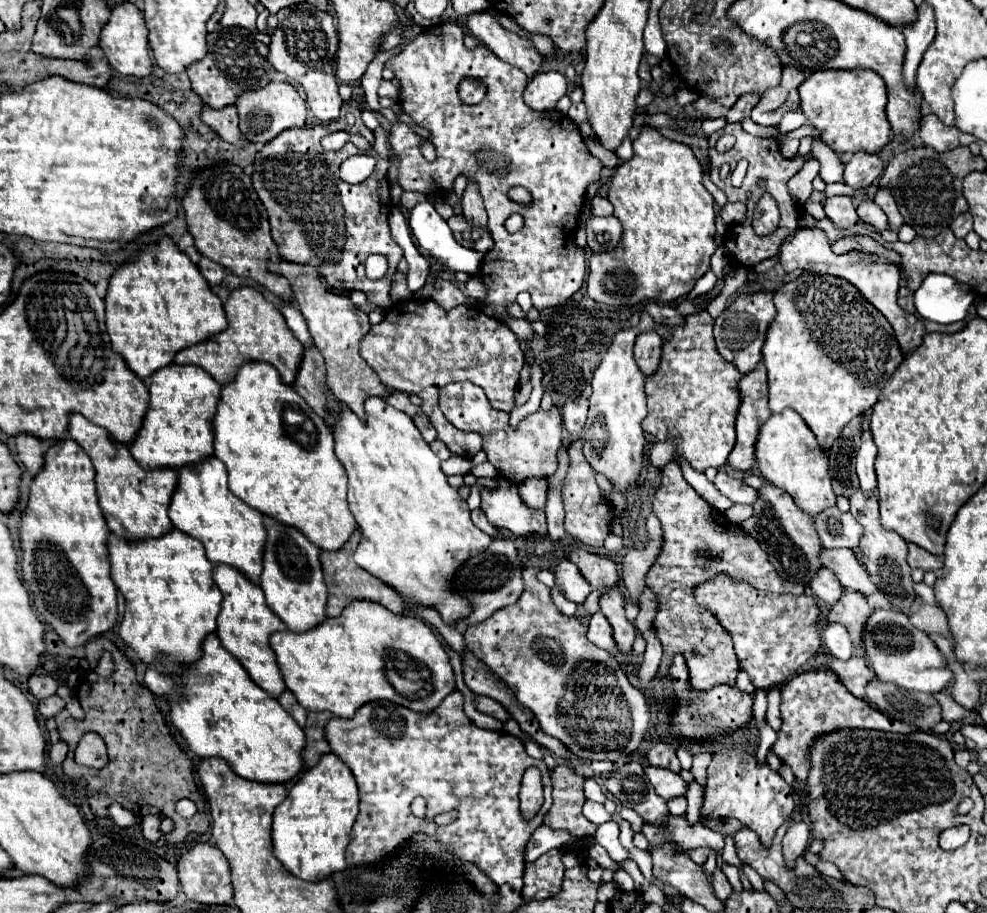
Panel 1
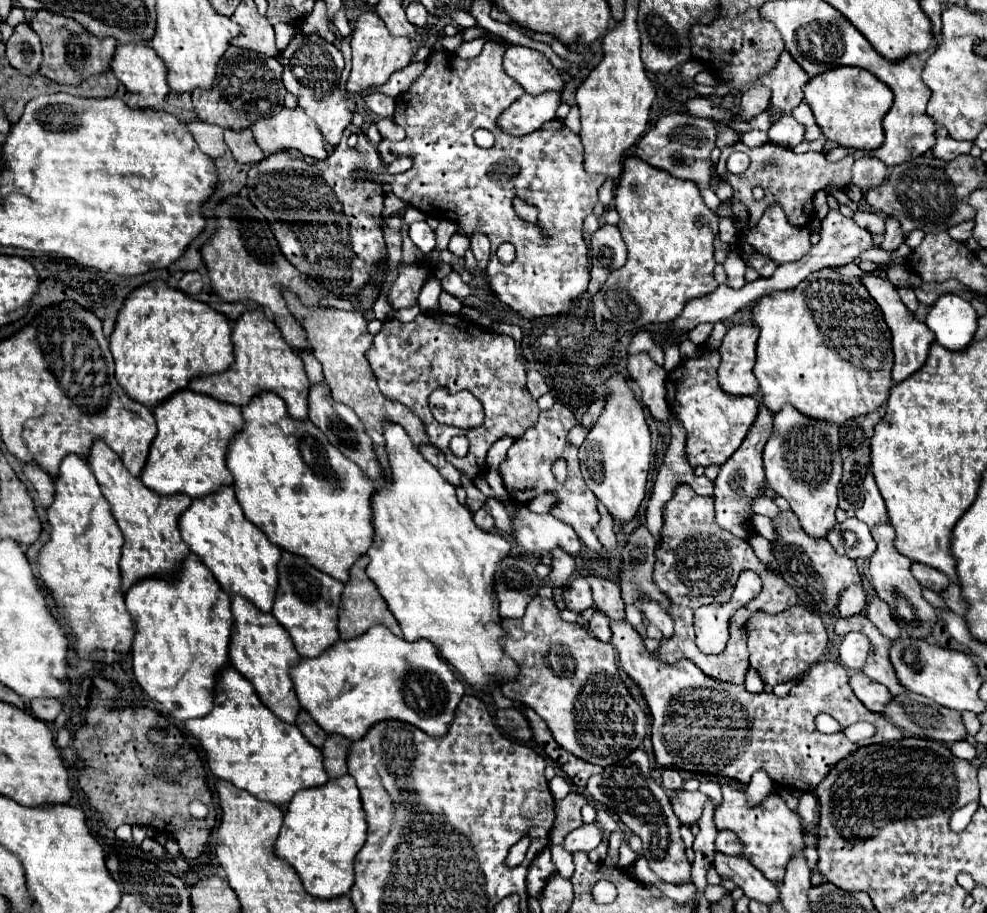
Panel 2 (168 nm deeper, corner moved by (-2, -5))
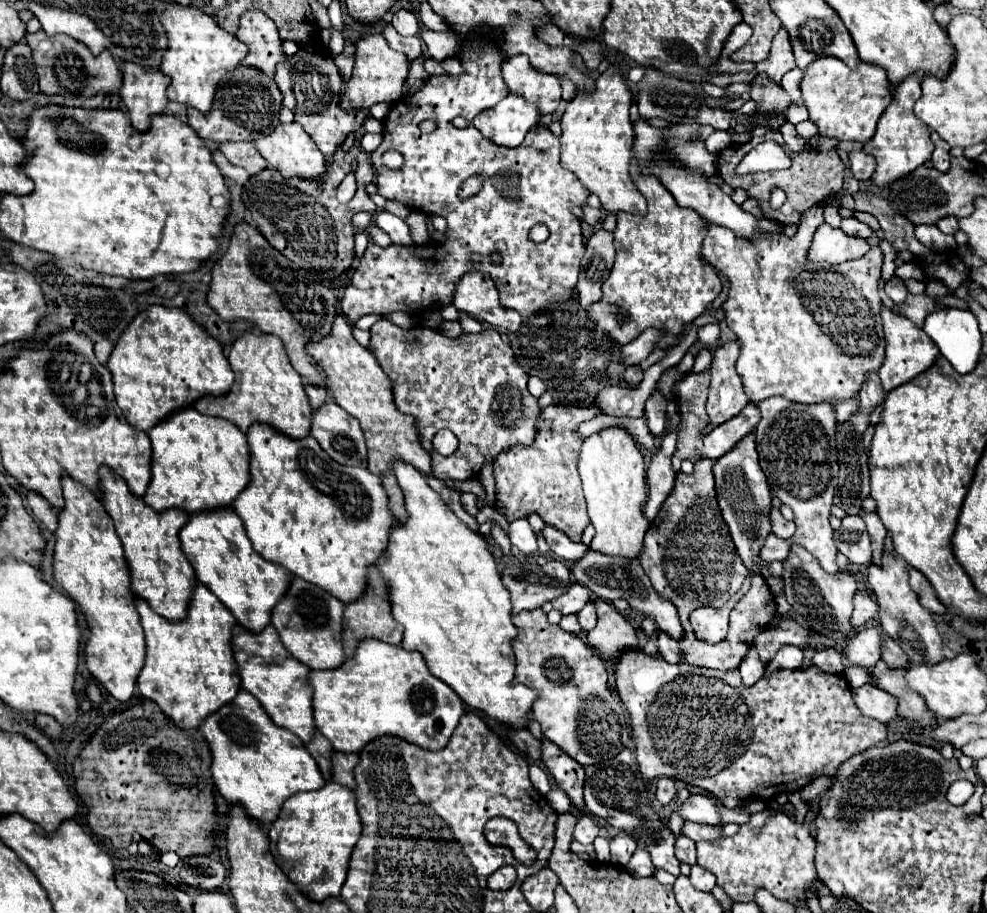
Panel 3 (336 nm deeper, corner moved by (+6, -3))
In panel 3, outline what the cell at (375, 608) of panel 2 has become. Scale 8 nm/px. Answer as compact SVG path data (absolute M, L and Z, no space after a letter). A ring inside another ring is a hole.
M375 565L367 567L367 587L363 591L363 595L351 603L345 605L345 613L343 613L343 649L345 655L351 657L353 649L357 647L357 643L365 637L375 637L381 639L385 643L393 643L399 645L401 637L403 637L403 629L401 625L397 625L397 621L391 617L391 607L389 607L389 599L387 599L387 587L381 581L381 575L377 573Z

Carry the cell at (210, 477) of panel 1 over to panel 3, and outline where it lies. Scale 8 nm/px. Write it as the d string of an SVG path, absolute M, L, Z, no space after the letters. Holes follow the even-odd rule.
M231 507L189 513L189 521L179 533L181 549L189 557L197 579L235 615L237 623L261 631L271 623L271 611L285 595L291 575L281 565L263 559L251 545L247 531Z

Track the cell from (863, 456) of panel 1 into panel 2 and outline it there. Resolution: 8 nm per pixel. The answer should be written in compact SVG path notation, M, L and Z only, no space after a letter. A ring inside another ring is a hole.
M869 473L863 481L863 489L865 489L865 501L863 501L863 507L855 511L857 519L865 521L871 529L881 525L881 523L887 523L887 509L885 509L885 503L883 503L883 497L881 493L877 491L877 485L875 485L875 479L873 479L873 473Z

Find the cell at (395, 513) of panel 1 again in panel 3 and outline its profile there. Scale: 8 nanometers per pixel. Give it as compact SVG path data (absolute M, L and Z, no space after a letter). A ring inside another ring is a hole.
M395 461L393 473L405 495L407 521L393 525L389 531L389 545L377 559L375 567L389 587L391 615L405 629L401 647L407 651L419 651L425 657L429 671L451 685L469 707L481 709L489 717L503 723L511 723L511 727L527 727L537 691L513 681L515 655L511 649L511 639L517 635L517 627L511 623L509 591L501 585L495 557L489 551L487 539L467 529L467 525L461 523L461 519L449 509L439 493L427 485L425 477L413 465Z

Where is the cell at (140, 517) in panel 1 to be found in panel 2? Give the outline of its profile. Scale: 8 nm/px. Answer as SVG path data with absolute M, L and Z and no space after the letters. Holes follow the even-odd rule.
M95 441L91 447L89 467L97 477L101 491L111 505L111 513L125 537L121 557L123 593L127 592L131 583L137 583L137 579L147 579L153 575L177 575L181 559L191 553L179 535L179 515L191 505L191 499L187 495L153 495L153 491L149 491L137 477L133 477L123 467L119 455L101 441Z

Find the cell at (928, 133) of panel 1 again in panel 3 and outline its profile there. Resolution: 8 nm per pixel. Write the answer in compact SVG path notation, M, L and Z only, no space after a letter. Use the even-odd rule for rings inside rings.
M933 135L933 143L935 143L935 151L933 151L933 155L931 155L931 163L933 163L933 167L935 169L939 169L939 171L947 171L949 169L949 159L951 159L951 155L949 155L949 143L947 141L943 141L941 137L937 137L937 135Z

